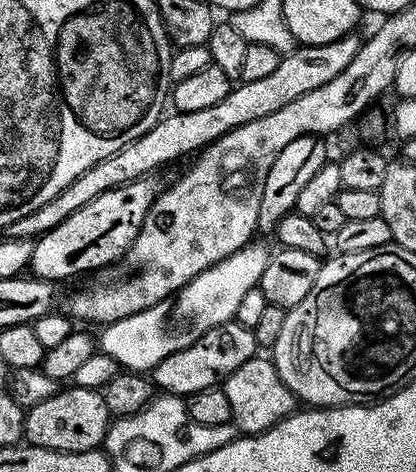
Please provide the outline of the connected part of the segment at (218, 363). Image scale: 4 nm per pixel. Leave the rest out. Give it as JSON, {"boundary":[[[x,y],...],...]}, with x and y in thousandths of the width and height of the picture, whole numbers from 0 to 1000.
{"boundary":[[[563,674],[543,686],[498,699],[498,708],[469,716],[459,733],[421,742],[421,750],[401,750],[401,758],[392,758],[392,767],[382,767],[363,784],[368,820],[411,839],[452,843],[478,826],[524,820],[565,784],[575,784],[584,767],[620,752],[620,746],[618,718],[606,695],[584,691]]]}

